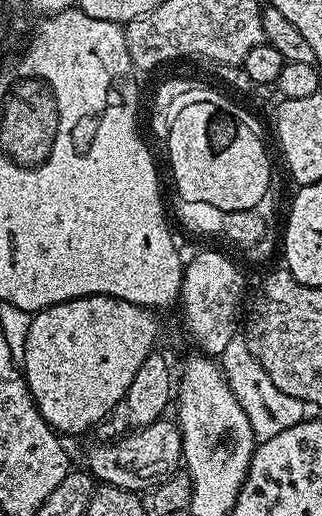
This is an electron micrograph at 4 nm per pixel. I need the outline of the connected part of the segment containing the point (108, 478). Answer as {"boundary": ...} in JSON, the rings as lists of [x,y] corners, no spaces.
{"boundary":[[[169,418],[156,420],[146,428],[137,428],[112,442],[97,442],[94,445],[89,452],[88,471],[102,485],[128,492],[148,492],[150,488],[167,482],[167,478],[171,478],[183,464],[181,429]]]}

